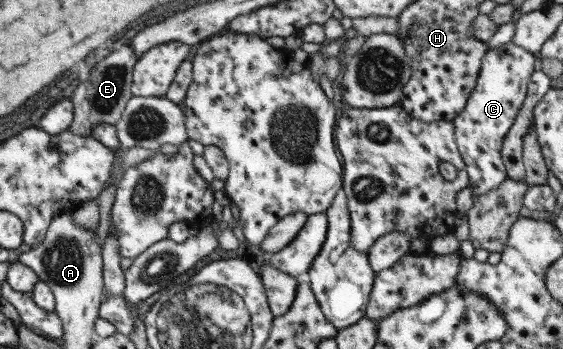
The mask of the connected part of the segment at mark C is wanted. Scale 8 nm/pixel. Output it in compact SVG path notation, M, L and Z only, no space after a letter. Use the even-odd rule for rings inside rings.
M506 43L502 47L487 50L481 58L476 85L468 95L465 107L452 120L455 146L467 172L467 187L473 196L496 188L507 176L500 146L512 126L527 91L528 79L534 72L534 54Z

